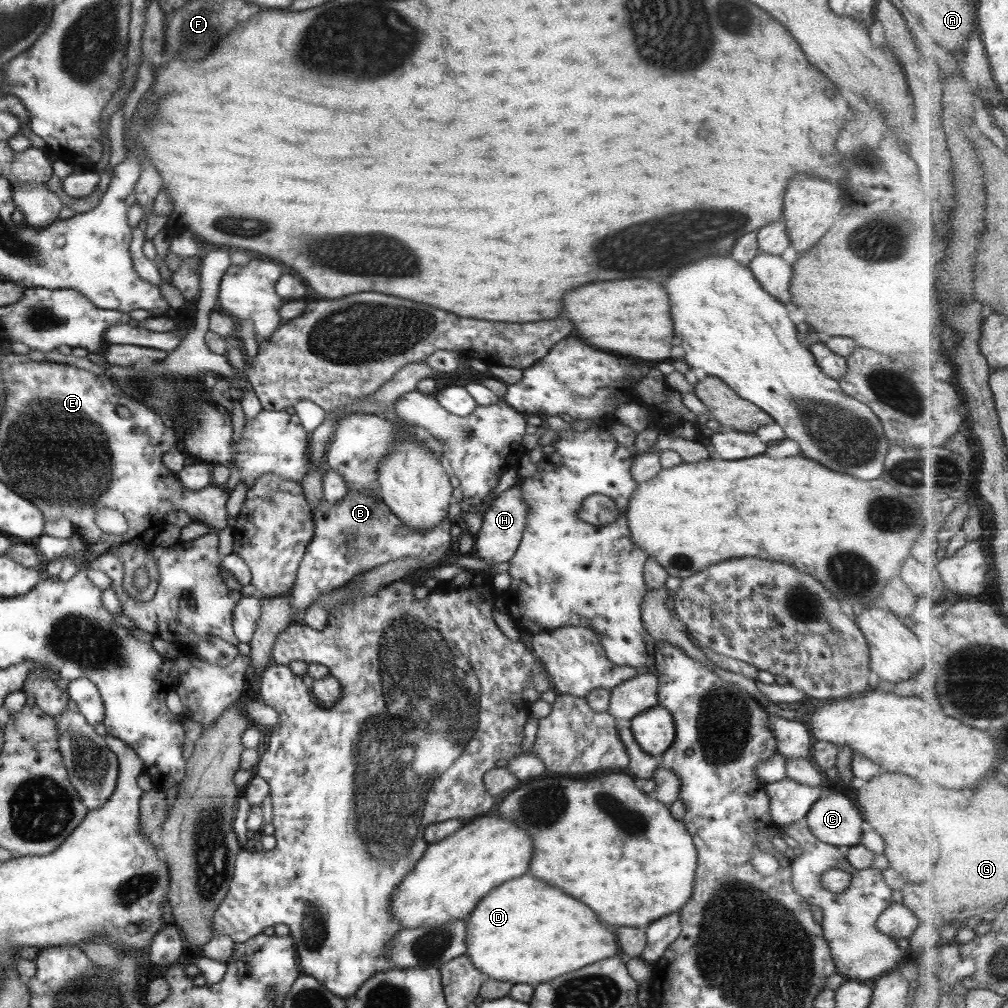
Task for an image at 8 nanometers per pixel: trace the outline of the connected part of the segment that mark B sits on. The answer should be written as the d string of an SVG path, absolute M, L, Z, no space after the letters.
M348 490L336 505L323 499L311 512L313 536L297 567L288 597L294 615L291 624L302 624L301 618L309 605L334 588L344 586L355 575L402 559L412 559L423 566L434 565L450 546L451 520L445 519L431 530L414 532L389 511L372 490Z

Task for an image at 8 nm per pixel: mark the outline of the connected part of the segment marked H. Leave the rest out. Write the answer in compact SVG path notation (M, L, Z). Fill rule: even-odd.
M519 479L515 485L509 487L494 498L482 515L481 529L475 536L475 552L479 559L492 565L508 562L517 551L522 533L525 531L527 519L527 505L522 500L522 486Z

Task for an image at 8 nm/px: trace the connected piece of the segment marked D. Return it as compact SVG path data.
M527 873L491 889L465 918L465 954L472 966L492 980L529 985L531 989L565 972L616 956L619 950L615 938L611 932L601 928L595 914L585 904Z

